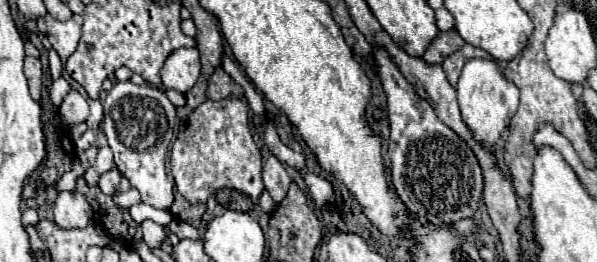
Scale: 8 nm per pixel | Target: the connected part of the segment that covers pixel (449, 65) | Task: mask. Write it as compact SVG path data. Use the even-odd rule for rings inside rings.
M463 45L459 51L455 51L453 55L449 55L445 61L443 61L443 71L447 73L449 77L449 83L455 88L459 79L459 73L461 73L465 63L475 57L489 57L487 51L479 49L479 47L473 47L473 45Z

